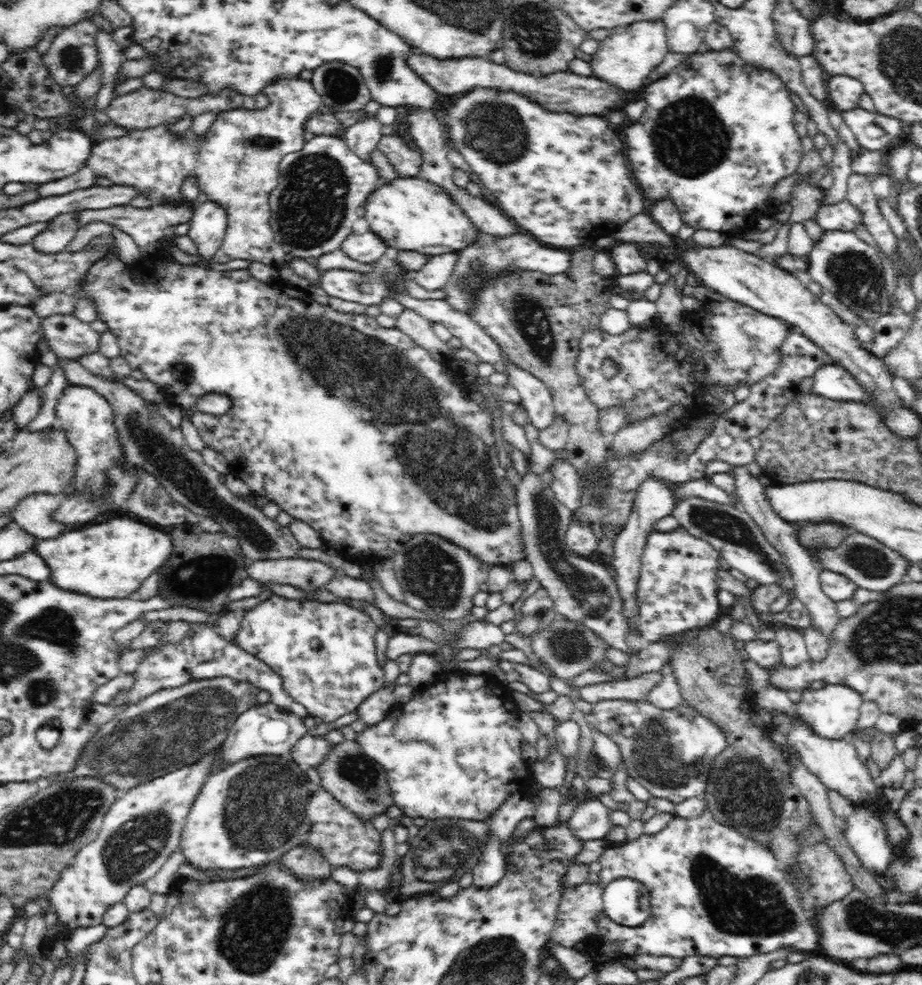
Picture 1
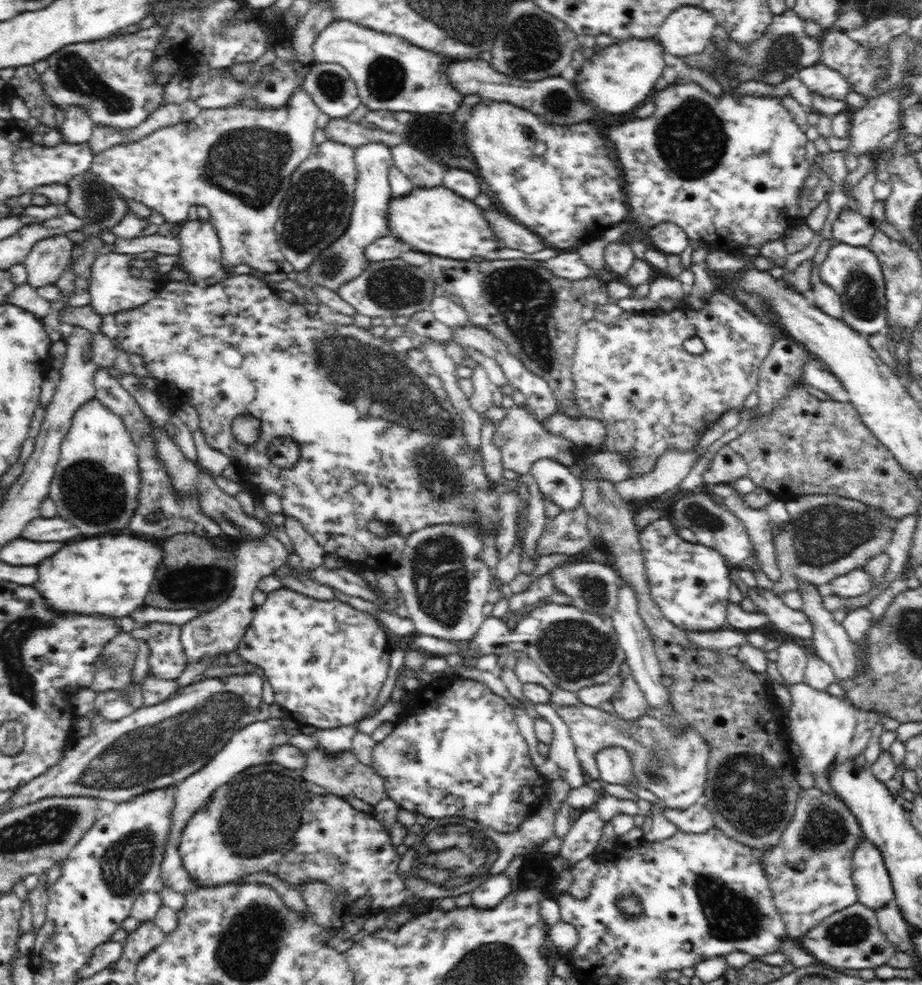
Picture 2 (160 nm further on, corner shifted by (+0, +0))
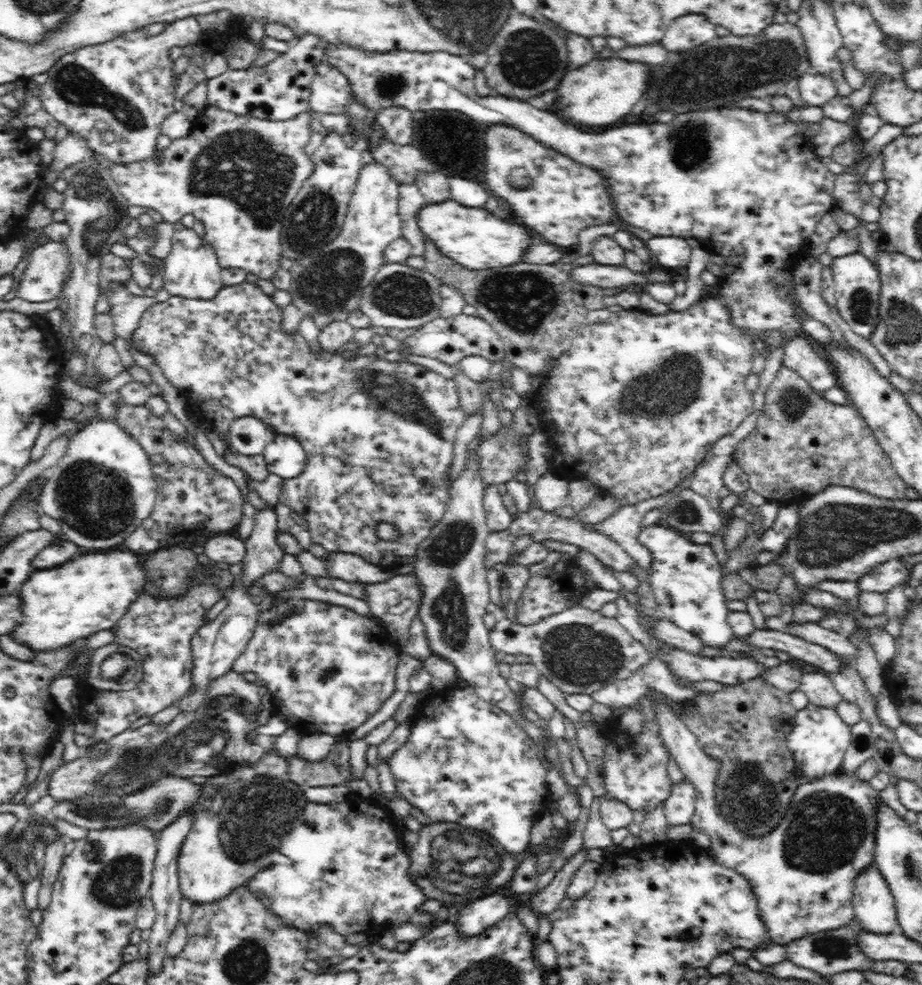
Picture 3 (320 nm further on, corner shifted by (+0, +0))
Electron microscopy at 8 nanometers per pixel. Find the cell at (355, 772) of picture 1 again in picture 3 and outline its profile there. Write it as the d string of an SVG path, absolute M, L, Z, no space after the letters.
M342 738L320 762L310 762L296 756L288 757L285 777L303 788L342 785L351 780L350 755L347 738Z

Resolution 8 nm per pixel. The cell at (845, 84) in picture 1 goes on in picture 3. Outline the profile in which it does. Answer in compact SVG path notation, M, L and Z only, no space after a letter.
M808 73L799 78L800 97L810 106L822 107L838 95L836 83L828 75Z

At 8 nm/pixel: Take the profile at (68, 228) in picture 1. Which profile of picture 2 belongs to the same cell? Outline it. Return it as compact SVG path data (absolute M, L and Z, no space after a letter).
M50 236L39 240L24 258L27 283L36 290L54 284L68 268L74 242L66 236Z

